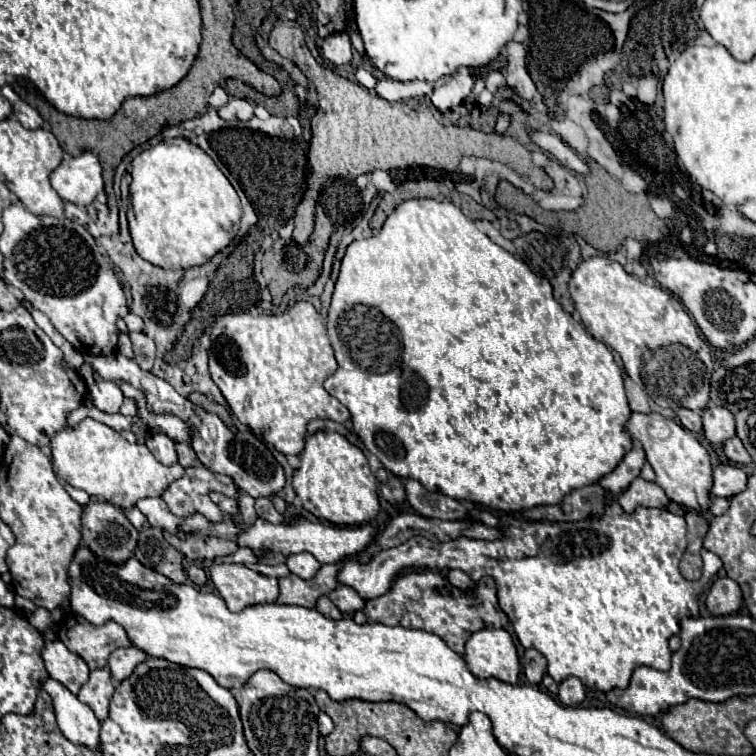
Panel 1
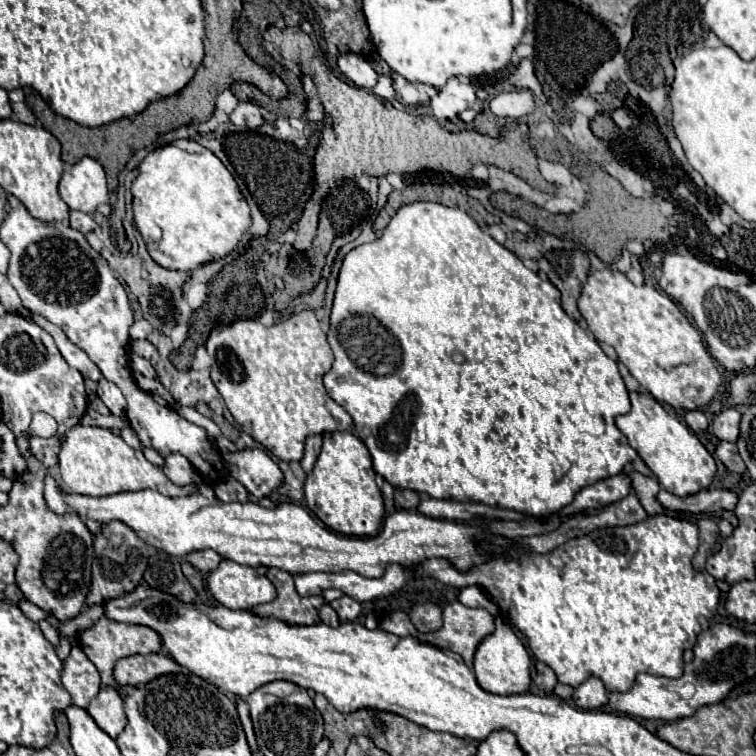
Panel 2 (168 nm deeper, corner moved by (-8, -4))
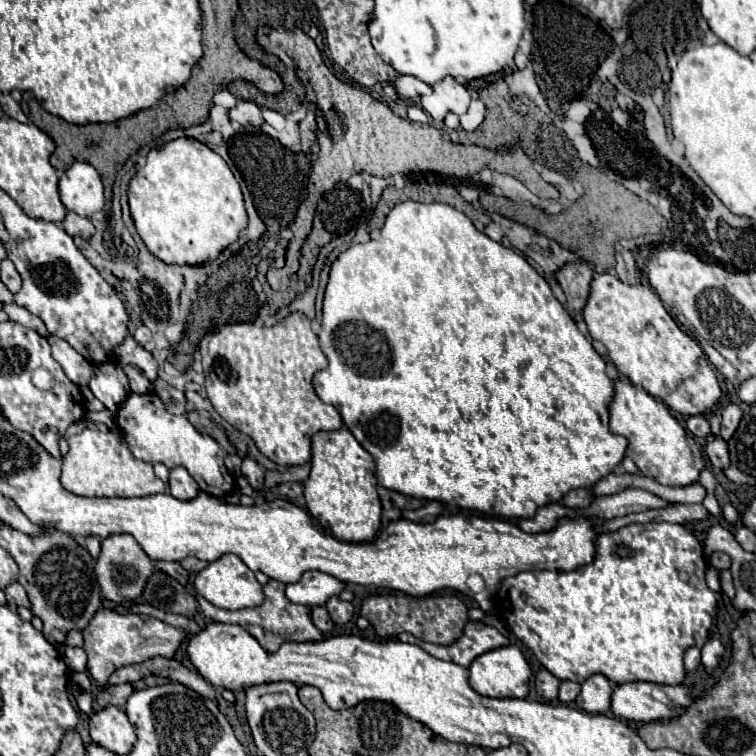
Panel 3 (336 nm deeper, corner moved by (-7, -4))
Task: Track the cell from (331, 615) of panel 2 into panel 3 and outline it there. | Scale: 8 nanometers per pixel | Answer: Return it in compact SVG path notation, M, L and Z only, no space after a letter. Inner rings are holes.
M313 607L311 609L311 619L313 619L313 623L323 631L323 633L329 633L329 631L333 631L333 621L331 621L331 617L329 617L329 611L327 611L327 607Z

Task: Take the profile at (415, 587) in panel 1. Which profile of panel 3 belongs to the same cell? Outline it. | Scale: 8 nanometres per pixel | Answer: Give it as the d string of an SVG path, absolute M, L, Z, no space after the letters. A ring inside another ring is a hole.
M469 621L465 625L465 631L459 639L455 639L451 645L435 645L435 643L425 643L409 633L399 633L399 641L405 643L415 643L423 647L427 653L431 653L437 659L443 661L453 661L463 667L469 667L475 657L479 657L485 651L491 651L495 647L507 645L507 637L503 637L493 625L485 625L483 621Z

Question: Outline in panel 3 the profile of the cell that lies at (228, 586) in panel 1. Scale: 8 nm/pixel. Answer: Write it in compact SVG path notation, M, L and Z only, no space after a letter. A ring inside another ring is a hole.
M231 553L223 555L221 559L209 563L203 571L199 571L195 577L195 589L201 597L211 601L213 605L221 609L229 609L229 611L259 607L265 599L263 585L255 579L255 573L237 555L231 555Z

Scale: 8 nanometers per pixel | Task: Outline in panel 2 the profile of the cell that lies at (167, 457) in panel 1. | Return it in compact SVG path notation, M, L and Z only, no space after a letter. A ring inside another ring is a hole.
M178 453L166 457L164 473L178 487L184 487L184 485L194 485L196 487L198 483L202 483L200 475L194 471L194 467L190 467L190 461L186 457L178 455Z

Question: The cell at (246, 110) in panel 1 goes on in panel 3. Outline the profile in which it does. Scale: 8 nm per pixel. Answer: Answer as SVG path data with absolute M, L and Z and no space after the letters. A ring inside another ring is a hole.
M239 101L231 111L229 111L231 121L237 121L241 125L253 125L253 127L261 127L263 125L263 117L261 117L261 109L251 103L251 101Z

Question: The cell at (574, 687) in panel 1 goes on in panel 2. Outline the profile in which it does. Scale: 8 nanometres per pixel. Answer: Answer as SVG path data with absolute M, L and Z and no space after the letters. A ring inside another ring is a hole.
M590 677L574 691L572 699L580 709L598 709L608 703L608 691L598 677Z

